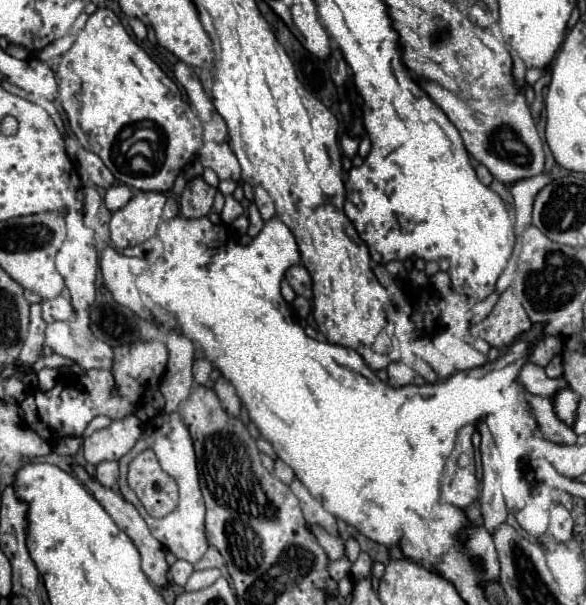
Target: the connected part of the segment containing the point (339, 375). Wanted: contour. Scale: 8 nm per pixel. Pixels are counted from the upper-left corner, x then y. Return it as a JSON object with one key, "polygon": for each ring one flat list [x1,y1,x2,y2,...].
{"polygon":[[174,217,170,221,164,221,160,225,160,229,158,229,158,237,160,237,160,241,164,241,164,253,162,253,162,259,158,263,154,263,150,269,146,269,136,279,136,285,138,285,140,293,146,293,154,303,158,303,160,307,164,307,170,313,174,313,176,319,178,319,178,323,180,323,180,327,182,327,182,333,188,339,200,343,206,359,210,359,220,369,220,373,236,387,236,393,238,393,240,401,244,403,250,419,258,427,260,435,266,441,272,443,276,455,286,465,292,467,294,475,302,481,302,485,318,501,322,501,322,505,324,505,324,509,328,513,332,513,336,519,346,521,348,525,356,527,364,537,368,537,370,541,380,543,380,545,384,545,388,549,400,547,402,535,420,535,420,533,426,533,430,529,430,519,432,519,436,505,440,501,440,481,442,481,442,473,444,473,448,455,454,449,454,441,456,441,458,429,464,427,464,425,468,425,468,423,476,423,480,417,490,415,490,413,494,413,494,411,498,411,502,407,502,403,504,403,504,391,516,381,516,375,518,375,522,363,526,363,526,357,530,353,530,345,538,337,542,337,542,327,540,325,532,325,532,329,526,335,522,335,512,347,508,347,506,355,500,355,494,363,486,363,486,365,476,367,476,369,460,371,460,373,452,375,450,379,438,381,434,385,426,383,422,387,418,387,418,385,407,385,400,388,390,387,375,375,376,373,364,363,364,359,354,349,346,349,346,347,340,347,340,345,332,345,332,343,327,341,314,341,294,321,292,309,288,307,288,303,280,295,280,281,282,281,282,277,284,277,284,273,286,273,288,267,300,263,300,253,298,253,298,245,294,241,294,235,290,233,290,229,280,219,266,221,264,223,264,229,260,231,260,235,256,239,252,239,250,245,238,245,236,241,224,239,224,233,220,233,220,231,226,231,226,227,224,225,212,225,208,217,200,217,200,219]]}

